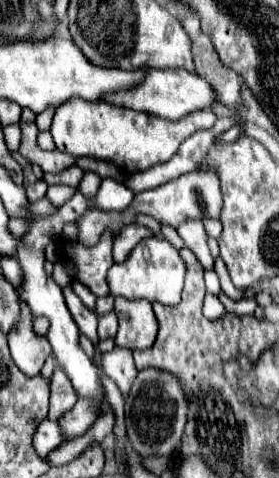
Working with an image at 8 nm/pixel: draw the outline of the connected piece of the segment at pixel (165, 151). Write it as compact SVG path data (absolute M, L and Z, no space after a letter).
M55 111L51 123L51 135L59 151L71 153L75 157L93 157L115 163L127 173L147 171L153 165L169 161L179 145L191 137L195 131L211 129L215 123L213 111L197 111L185 117L185 129L153 129L153 115L139 111L139 115L73 115L73 111Z

